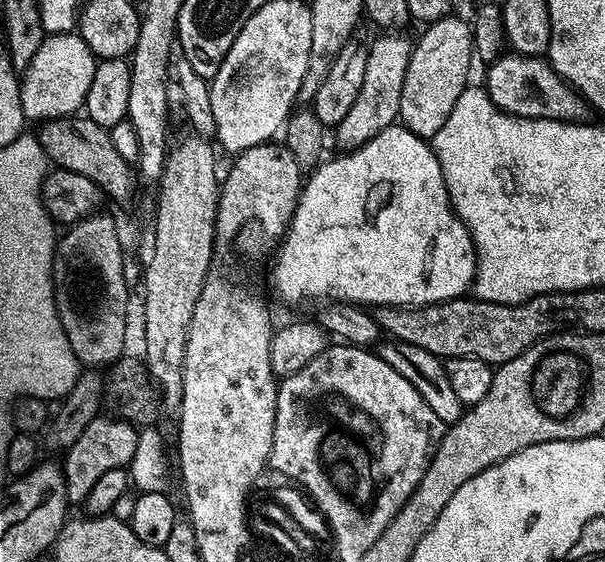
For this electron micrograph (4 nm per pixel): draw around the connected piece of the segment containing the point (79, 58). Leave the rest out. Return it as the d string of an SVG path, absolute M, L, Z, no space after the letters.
M77 32L49 34L35 52L34 59L26 70L27 110L30 113L32 110L38 121L62 119L79 108L81 110L88 98L97 64L96 54L90 51L89 44Z

